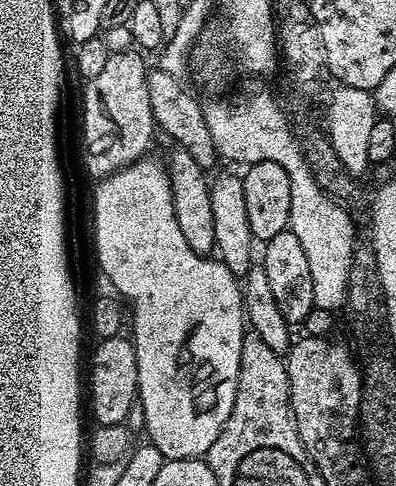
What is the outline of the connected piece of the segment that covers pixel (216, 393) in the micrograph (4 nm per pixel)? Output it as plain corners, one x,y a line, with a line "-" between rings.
142,155
137,160
123,166
122,169
117,169
107,177
101,178
95,185
98,186
94,189
94,253
98,256
98,265
102,268
103,275
114,284
113,292
128,306
129,316
130,313
134,316
132,340
138,368
138,399
142,400
144,405
145,436
150,436
147,437
149,444
155,445
166,461
179,461
189,457
205,458
212,443
216,443
216,435
220,435
220,431
232,411
232,403
236,399
236,383
240,375
240,347
244,332
244,310
239,278
229,271
202,273
207,258
203,254
192,251
192,247
188,247
180,227
176,224
170,180
166,174
166,166
161,160
153,161
150,155

